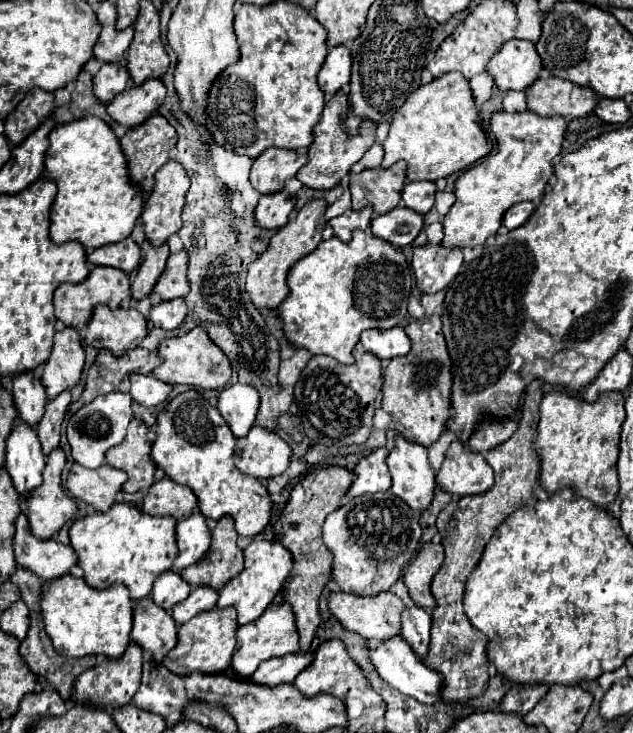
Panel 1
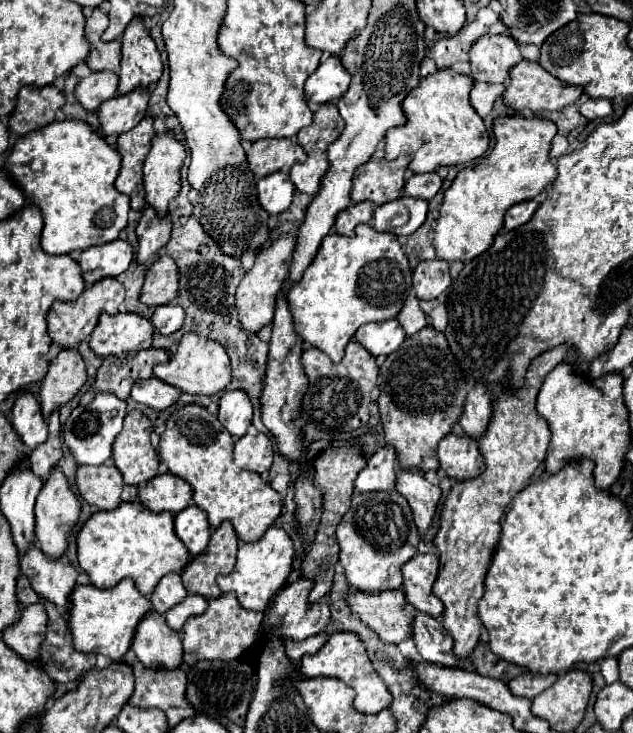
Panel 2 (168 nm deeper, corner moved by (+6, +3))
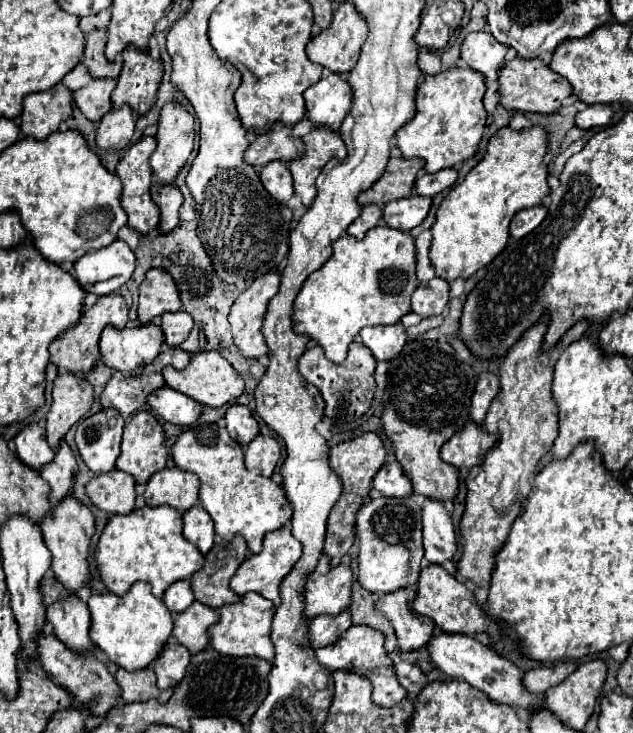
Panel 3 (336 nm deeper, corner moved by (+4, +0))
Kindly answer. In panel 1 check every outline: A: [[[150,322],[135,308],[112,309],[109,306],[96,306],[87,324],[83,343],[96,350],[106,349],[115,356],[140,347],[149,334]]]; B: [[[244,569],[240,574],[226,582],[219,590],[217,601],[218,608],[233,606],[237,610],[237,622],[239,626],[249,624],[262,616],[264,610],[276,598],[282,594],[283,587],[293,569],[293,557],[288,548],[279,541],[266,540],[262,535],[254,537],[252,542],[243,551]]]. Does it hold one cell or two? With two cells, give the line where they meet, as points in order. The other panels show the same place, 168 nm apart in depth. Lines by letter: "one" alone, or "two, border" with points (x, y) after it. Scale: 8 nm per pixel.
A: one
B: one

